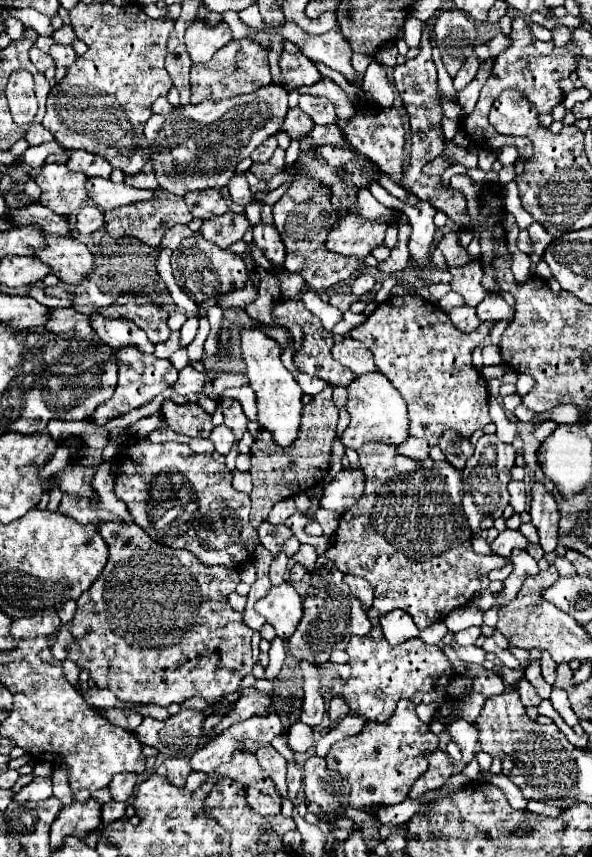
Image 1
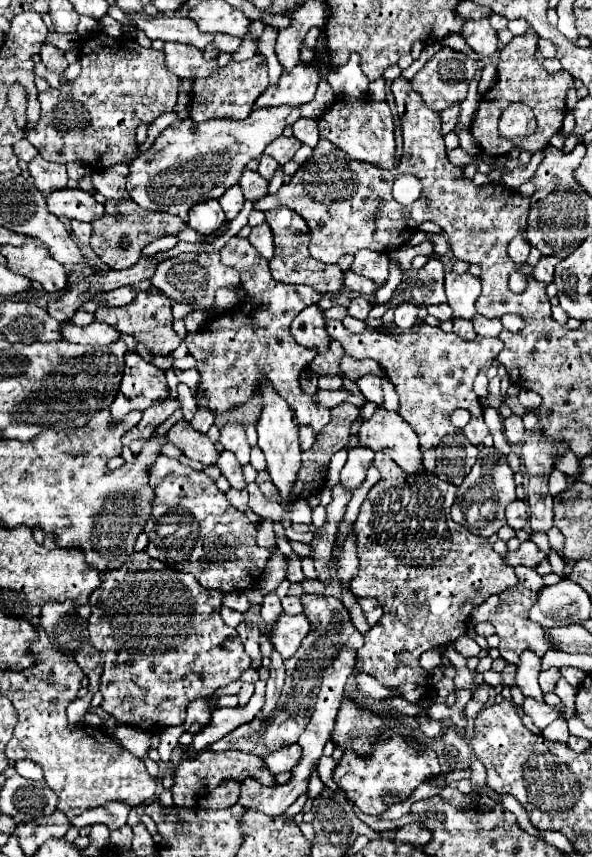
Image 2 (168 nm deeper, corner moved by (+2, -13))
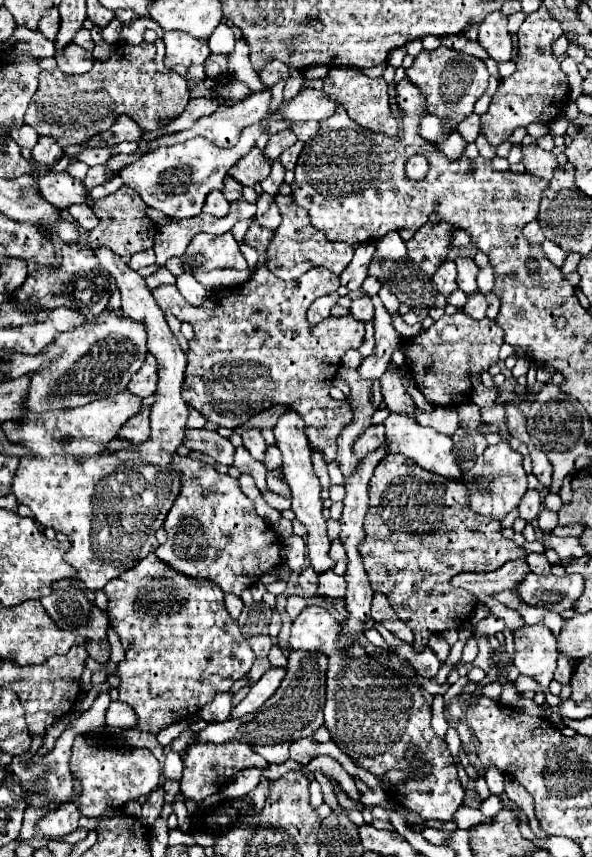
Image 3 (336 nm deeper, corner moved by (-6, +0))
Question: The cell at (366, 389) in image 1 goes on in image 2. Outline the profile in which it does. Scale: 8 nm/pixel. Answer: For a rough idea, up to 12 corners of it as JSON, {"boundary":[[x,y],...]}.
{"boundary":[[379,407],[357,435],[405,473],[423,471],[417,433]]}

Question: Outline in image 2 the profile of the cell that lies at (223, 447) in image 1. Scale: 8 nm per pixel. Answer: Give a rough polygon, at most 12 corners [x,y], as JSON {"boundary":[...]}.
{"boundary":[[221,451],[217,467],[235,489],[245,487],[233,453]]}

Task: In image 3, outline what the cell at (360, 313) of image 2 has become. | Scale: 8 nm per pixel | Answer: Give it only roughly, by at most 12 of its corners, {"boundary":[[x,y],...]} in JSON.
{"boundary":[[369,296],[353,300],[349,310],[359,322],[373,320]]}

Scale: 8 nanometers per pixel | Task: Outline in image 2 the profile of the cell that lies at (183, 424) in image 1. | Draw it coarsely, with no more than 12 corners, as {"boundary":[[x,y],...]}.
{"boundary":[[185,419],[169,429],[171,441],[189,459],[215,465],[219,451]]}

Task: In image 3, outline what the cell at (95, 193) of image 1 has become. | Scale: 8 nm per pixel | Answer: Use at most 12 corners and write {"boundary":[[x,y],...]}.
{"boundary":[[67,172],[37,178],[39,194],[65,210],[87,202],[81,180]]}

